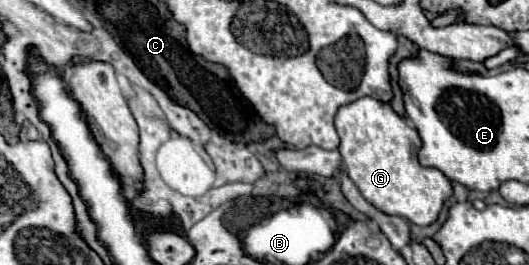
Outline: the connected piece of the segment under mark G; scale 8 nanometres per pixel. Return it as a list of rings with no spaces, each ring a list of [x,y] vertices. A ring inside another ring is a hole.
[[[365,95],[339,107],[335,127],[341,137],[339,153],[343,167],[369,203],[389,215],[407,217],[417,225],[431,225],[439,217],[443,201],[451,195],[451,183],[435,167],[423,167],[417,161],[421,147],[419,133],[393,111],[391,103]]]

